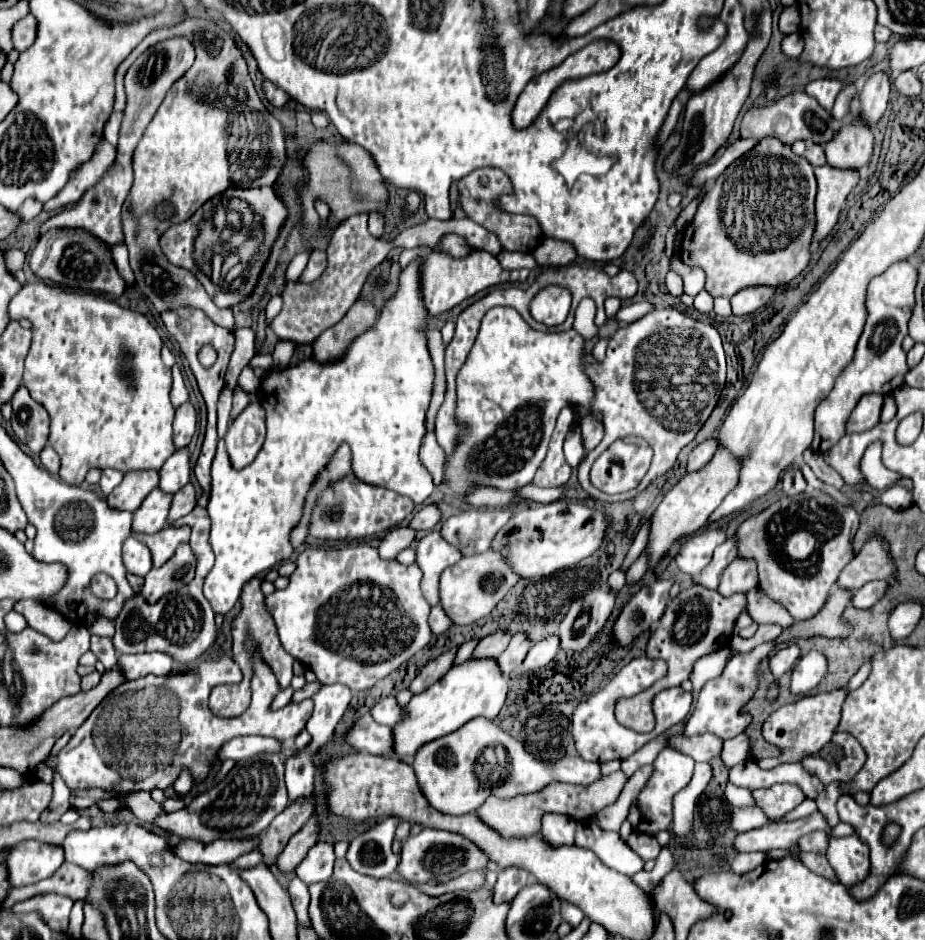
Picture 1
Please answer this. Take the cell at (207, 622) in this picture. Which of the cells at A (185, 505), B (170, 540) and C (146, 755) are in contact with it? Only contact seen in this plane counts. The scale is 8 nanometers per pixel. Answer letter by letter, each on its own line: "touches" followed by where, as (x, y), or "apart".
A: touches (188, 512)
B: touches (188, 527)
C: touches (201, 657)

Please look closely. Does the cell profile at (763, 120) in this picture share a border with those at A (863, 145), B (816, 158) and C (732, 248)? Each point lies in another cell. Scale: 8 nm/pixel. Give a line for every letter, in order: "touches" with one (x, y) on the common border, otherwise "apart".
A: touches (830, 138)
B: touches (814, 142)
C: touches (775, 137)

